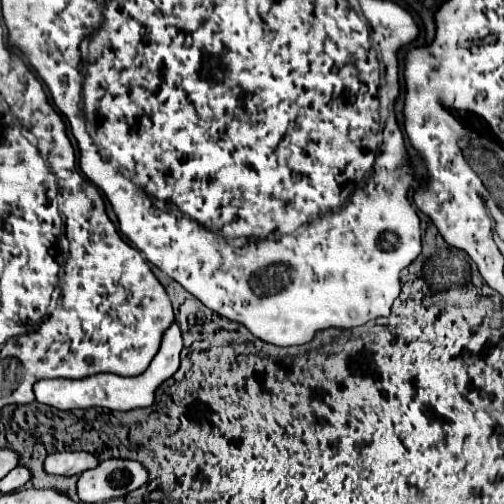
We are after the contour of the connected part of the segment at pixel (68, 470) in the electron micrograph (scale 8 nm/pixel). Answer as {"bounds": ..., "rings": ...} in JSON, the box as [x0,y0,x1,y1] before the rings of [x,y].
{"bounds":[45,451,99,475],"rings":[[[57,451],[45,459],[45,471],[53,475],[75,475],[93,469],[99,459],[87,451]]]}

